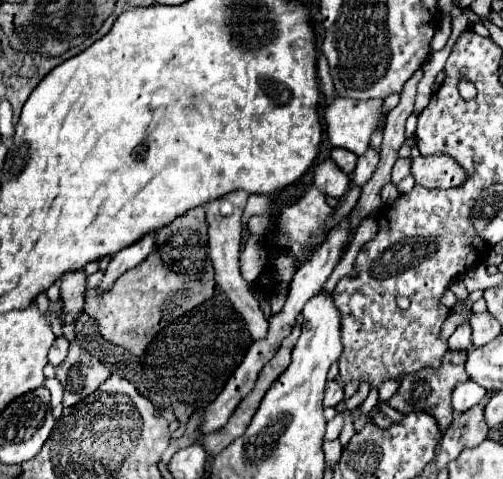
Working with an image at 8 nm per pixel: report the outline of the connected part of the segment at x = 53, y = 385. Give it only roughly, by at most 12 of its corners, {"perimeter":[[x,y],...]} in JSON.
{"perimeter":[[46,379],[52,393],[52,415],[62,413],[62,385],[58,379]]}

